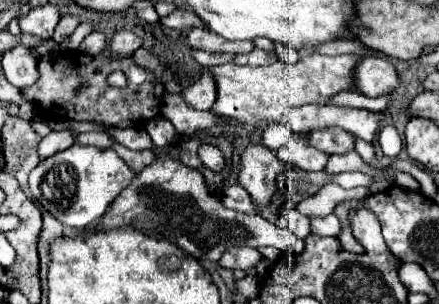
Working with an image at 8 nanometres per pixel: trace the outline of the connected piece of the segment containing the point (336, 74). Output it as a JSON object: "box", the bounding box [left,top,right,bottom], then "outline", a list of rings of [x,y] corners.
{"box":[211,55,361,129],"outline":[[[305,55],[295,65],[283,65],[275,61],[263,67],[239,67],[233,63],[225,63],[213,67],[211,73],[217,79],[217,101],[213,111],[219,115],[231,117],[239,123],[253,125],[255,129],[265,129],[271,123],[279,123],[283,115],[307,103],[325,103],[333,93],[353,91],[353,67],[361,61],[359,55]]]}

